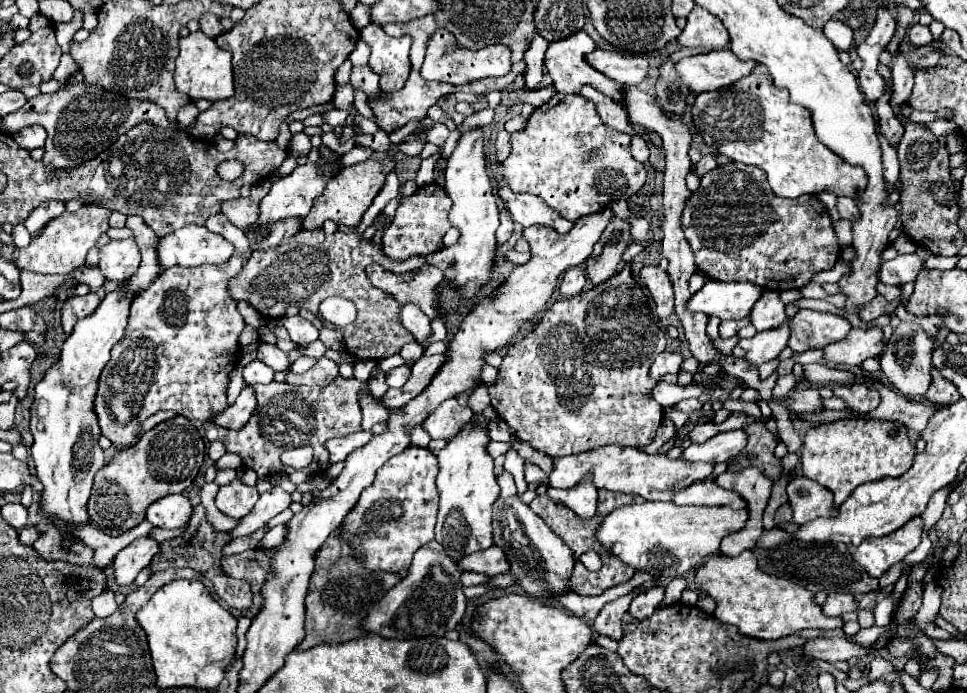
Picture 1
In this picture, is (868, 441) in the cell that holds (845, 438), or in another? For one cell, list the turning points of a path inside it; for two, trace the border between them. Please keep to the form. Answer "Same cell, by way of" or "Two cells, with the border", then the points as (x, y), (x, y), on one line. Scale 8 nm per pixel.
Same cell, by way of (849, 447)

